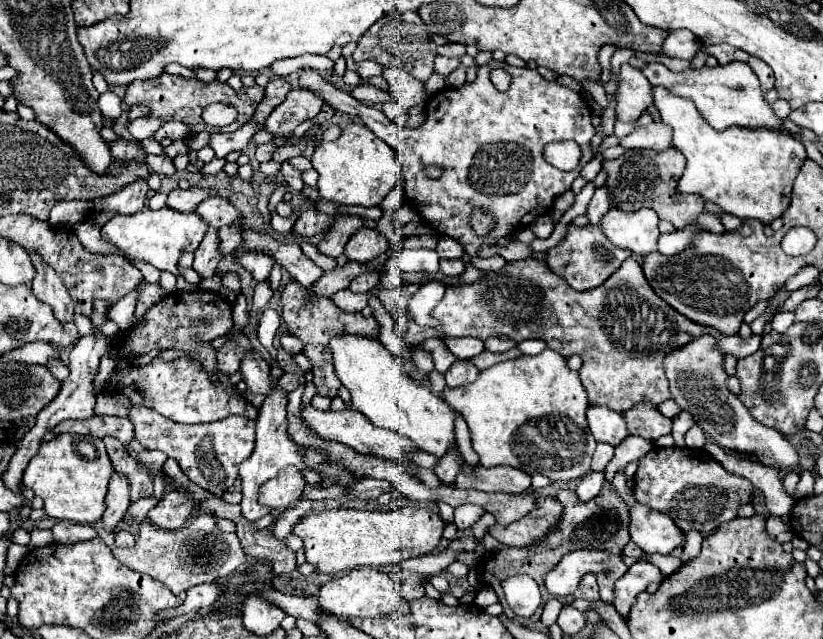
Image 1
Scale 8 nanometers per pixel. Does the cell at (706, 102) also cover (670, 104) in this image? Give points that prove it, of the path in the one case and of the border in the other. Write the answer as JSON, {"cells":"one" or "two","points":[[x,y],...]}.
{"cells":"two","points":[[652,87],[666,88],[677,96],[693,101],[698,113],[701,113],[707,124],[715,130],[723,131],[730,128],[768,128],[777,130]]}

